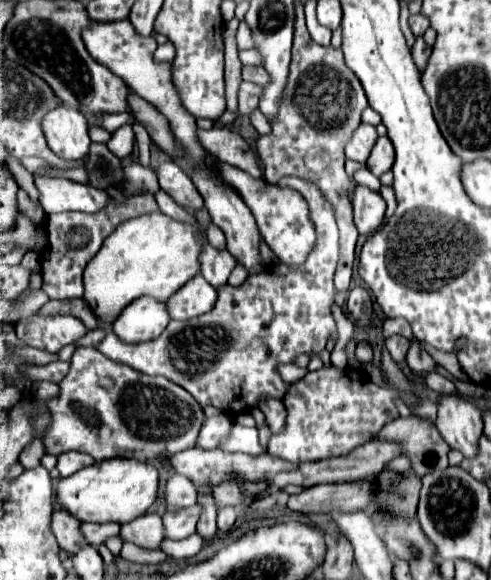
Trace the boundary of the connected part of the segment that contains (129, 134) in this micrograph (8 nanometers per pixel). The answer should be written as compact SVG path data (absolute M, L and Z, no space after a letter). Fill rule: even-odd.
M126 122L124 126L120 126L112 138L106 142L106 146L118 156L118 158L126 158L132 154L134 148L134 132L132 132L132 124Z

